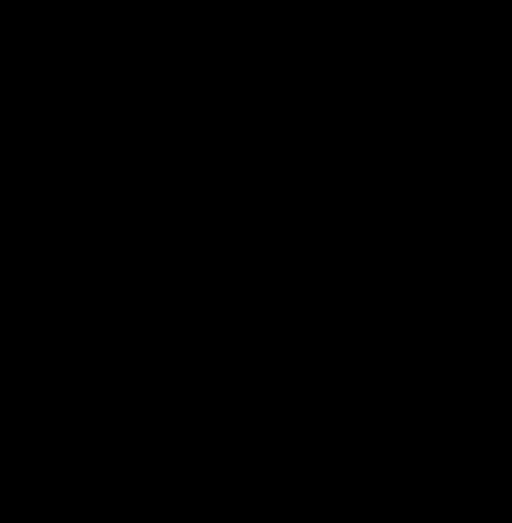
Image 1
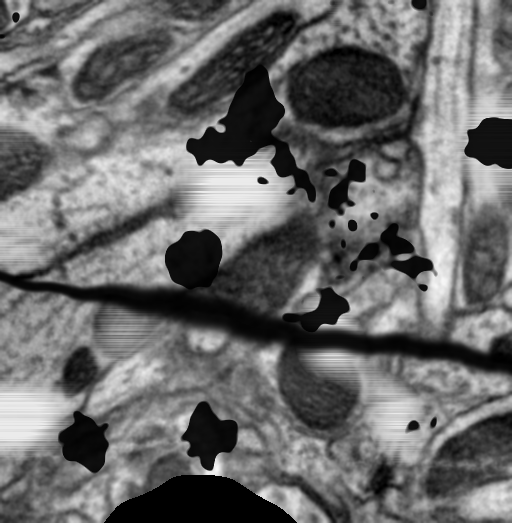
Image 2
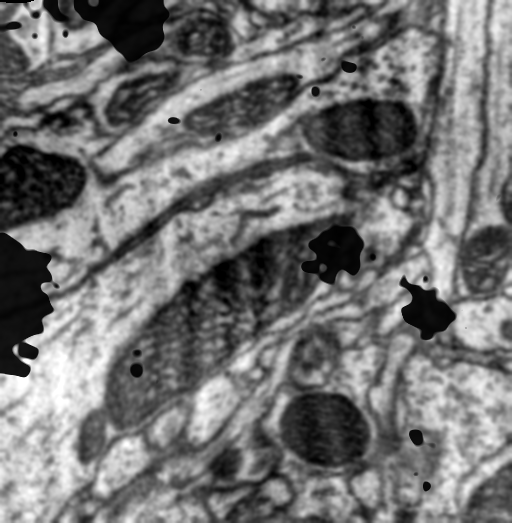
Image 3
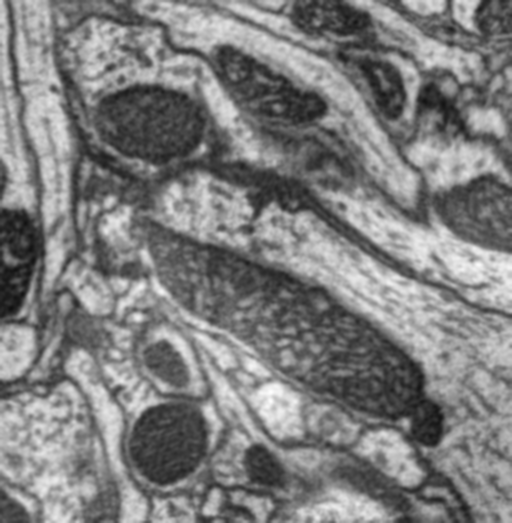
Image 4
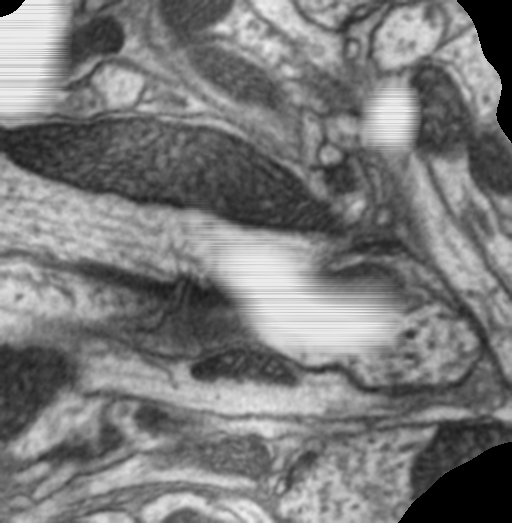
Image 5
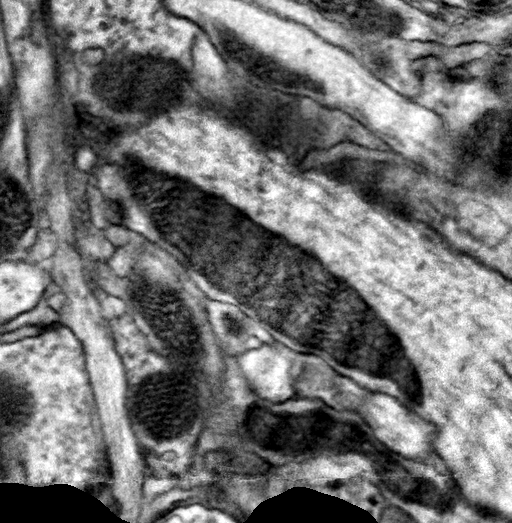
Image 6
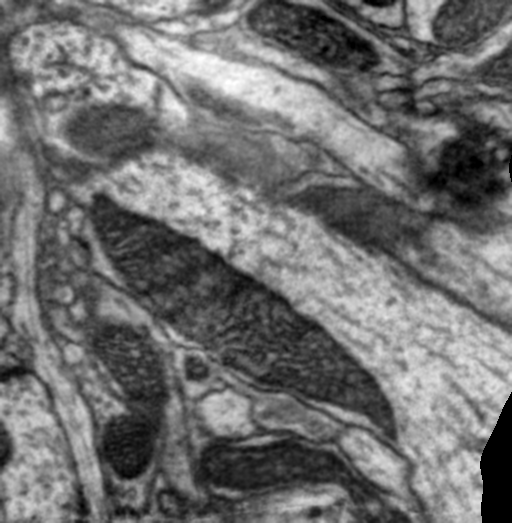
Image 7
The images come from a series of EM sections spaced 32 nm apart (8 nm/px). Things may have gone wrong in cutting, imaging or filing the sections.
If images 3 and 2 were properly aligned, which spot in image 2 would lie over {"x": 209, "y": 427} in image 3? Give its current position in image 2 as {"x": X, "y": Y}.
{"x": 212, "y": 341}

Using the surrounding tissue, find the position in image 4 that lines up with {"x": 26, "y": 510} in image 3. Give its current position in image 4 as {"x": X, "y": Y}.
{"x": 494, "y": 489}

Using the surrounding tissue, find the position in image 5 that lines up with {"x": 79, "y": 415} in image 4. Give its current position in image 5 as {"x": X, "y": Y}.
{"x": 307, "y": 0}

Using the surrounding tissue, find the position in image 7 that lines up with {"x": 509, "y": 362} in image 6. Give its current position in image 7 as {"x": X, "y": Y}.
{"x": 481, "y": 402}

